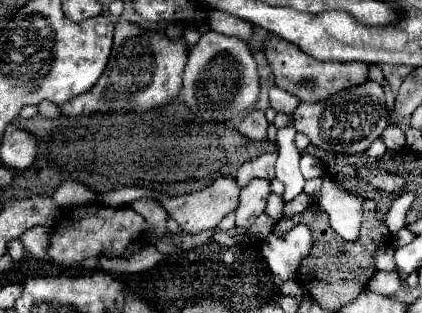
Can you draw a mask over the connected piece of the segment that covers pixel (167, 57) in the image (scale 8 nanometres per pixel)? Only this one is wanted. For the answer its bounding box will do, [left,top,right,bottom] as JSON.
[61,20,187,116]

